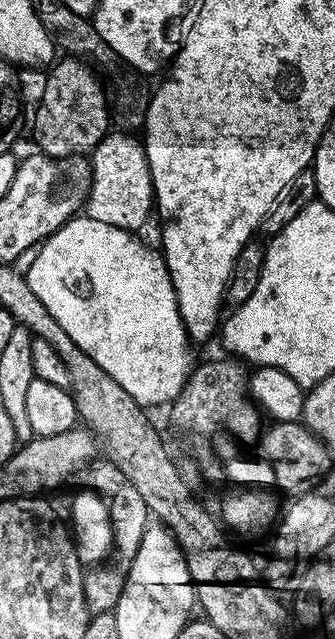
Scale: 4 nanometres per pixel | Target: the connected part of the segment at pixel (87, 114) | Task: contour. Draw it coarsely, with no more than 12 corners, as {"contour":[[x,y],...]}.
{"contour":[[59,58],[34,111],[37,150],[89,156],[111,130],[91,64]]}

